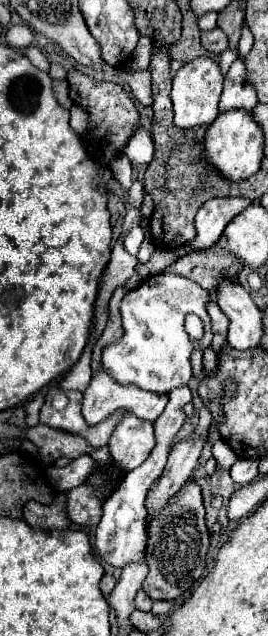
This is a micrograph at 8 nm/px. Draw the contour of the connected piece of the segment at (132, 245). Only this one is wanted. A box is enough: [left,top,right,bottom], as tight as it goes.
[124,228,144,254]

